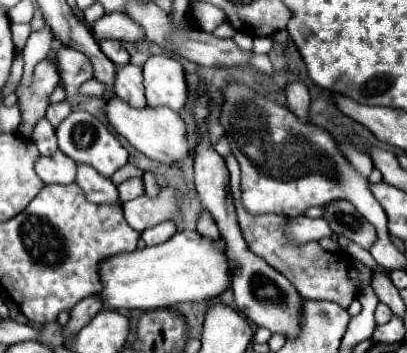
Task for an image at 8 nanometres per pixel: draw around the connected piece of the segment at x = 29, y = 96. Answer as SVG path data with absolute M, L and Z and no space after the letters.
M46 57L34 67L30 85L20 83L16 87L16 95L18 95L18 103L20 103L20 111L22 111L22 123L20 123L18 131L24 137L30 137L36 123L44 117L50 95L58 83L60 83L60 73L58 73L56 61Z

